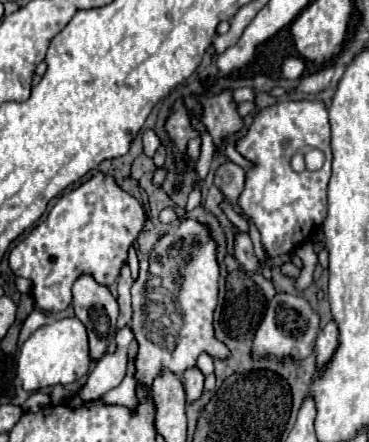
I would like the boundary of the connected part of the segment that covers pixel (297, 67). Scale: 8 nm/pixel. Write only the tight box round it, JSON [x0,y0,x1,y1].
[282,57,306,81]

